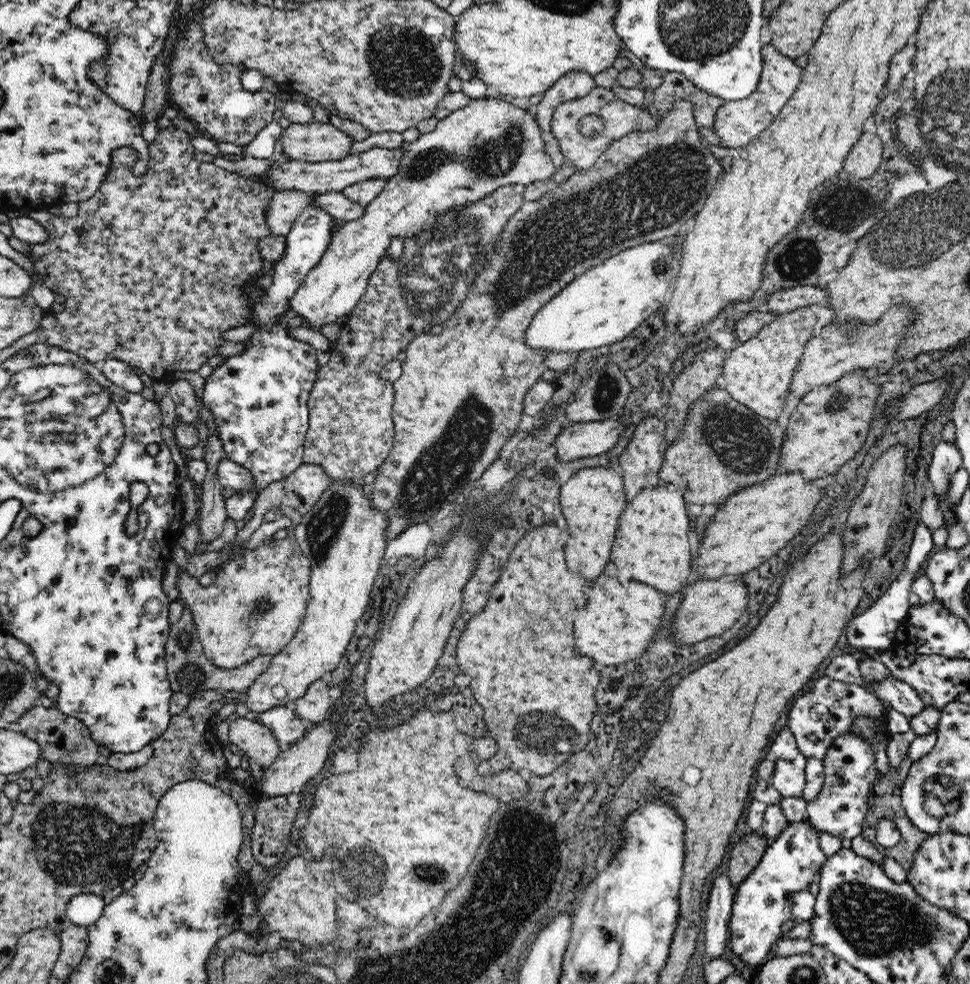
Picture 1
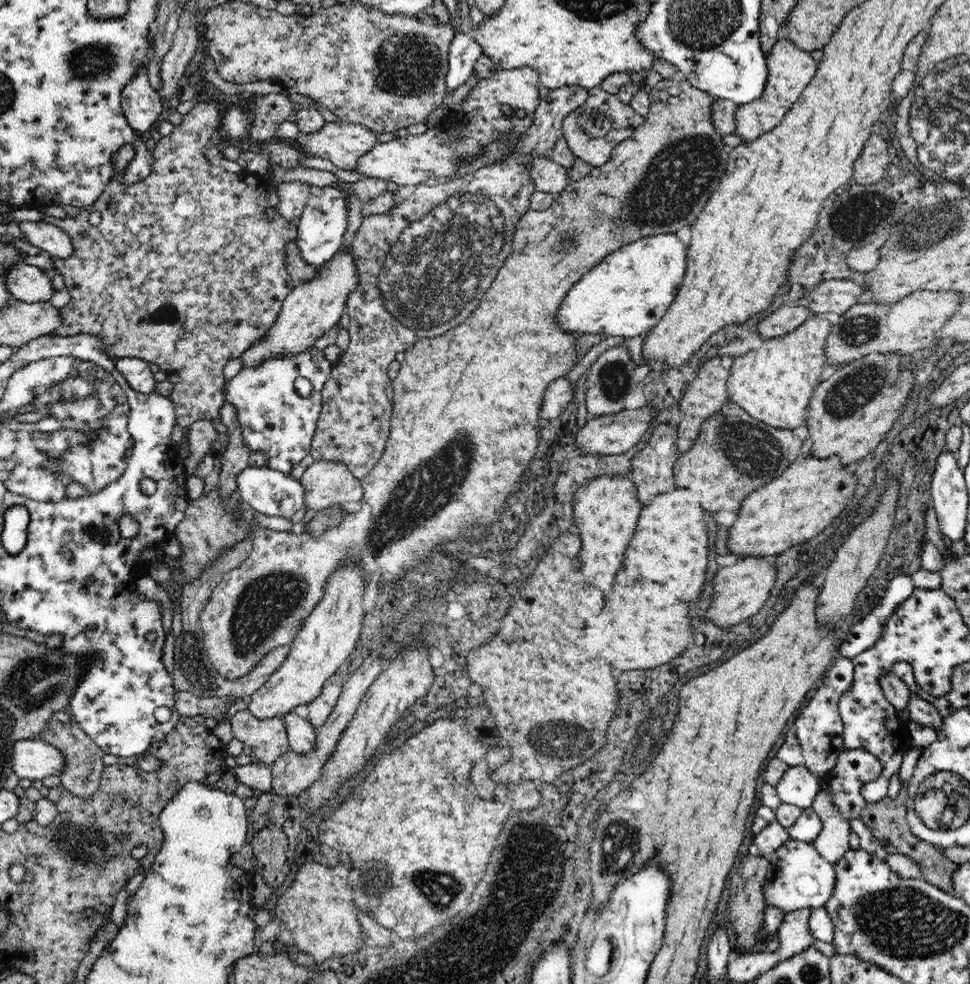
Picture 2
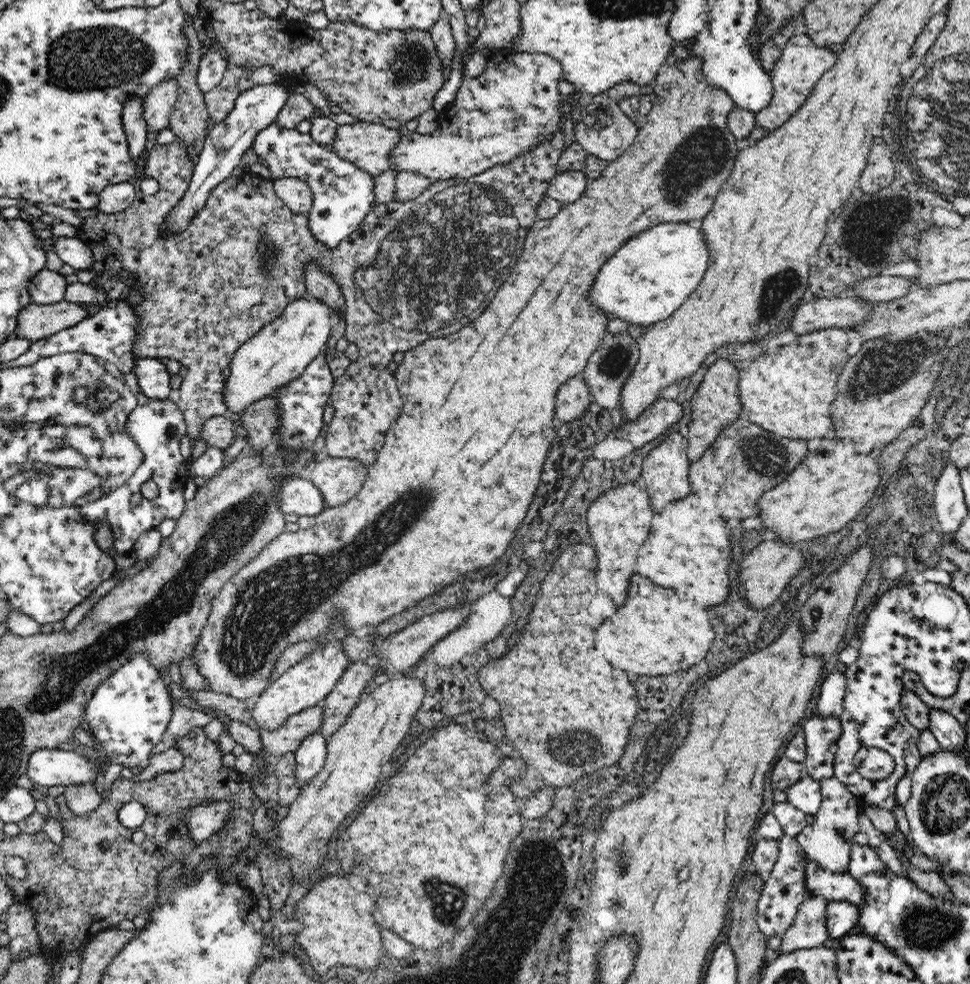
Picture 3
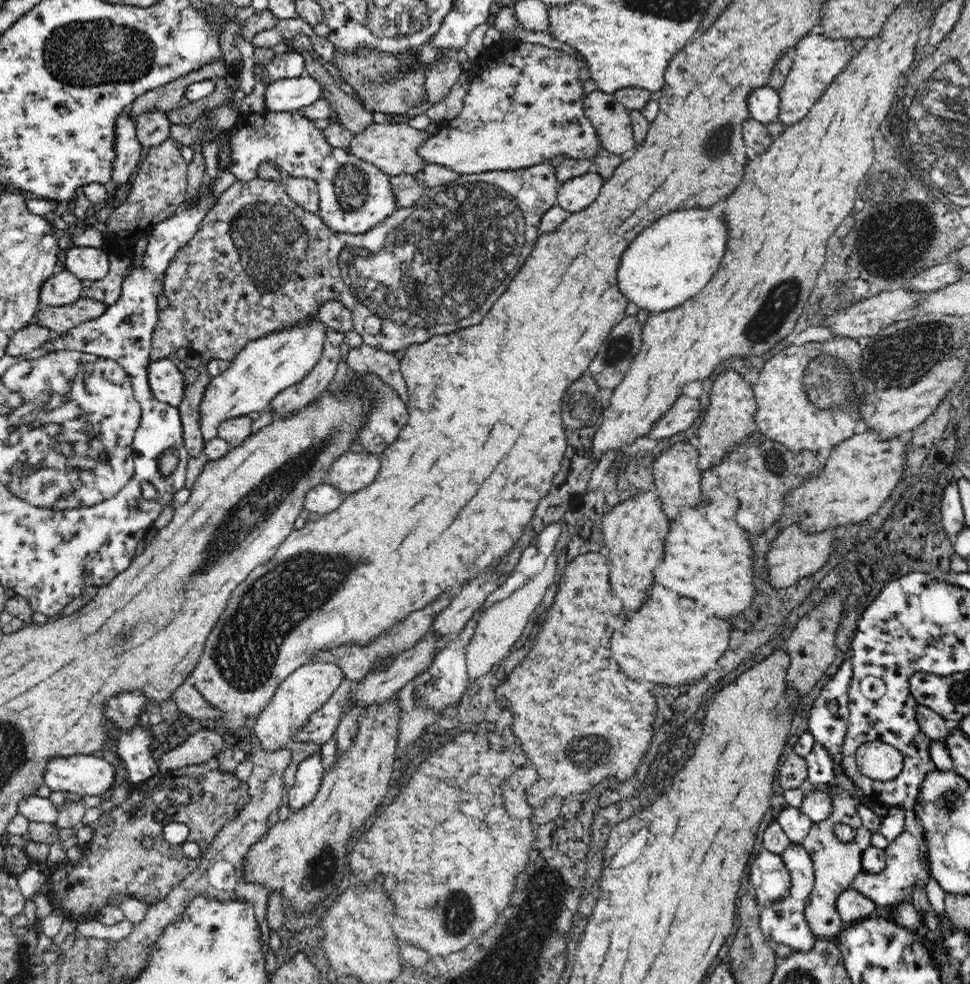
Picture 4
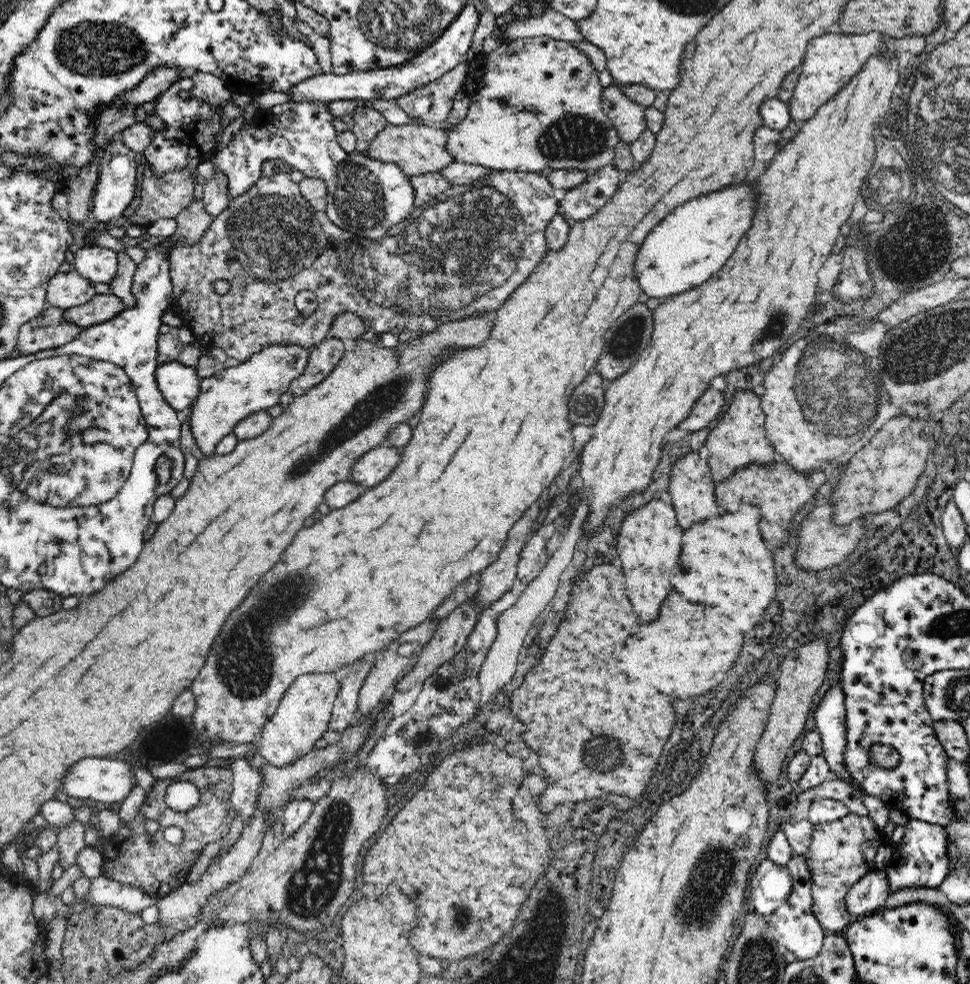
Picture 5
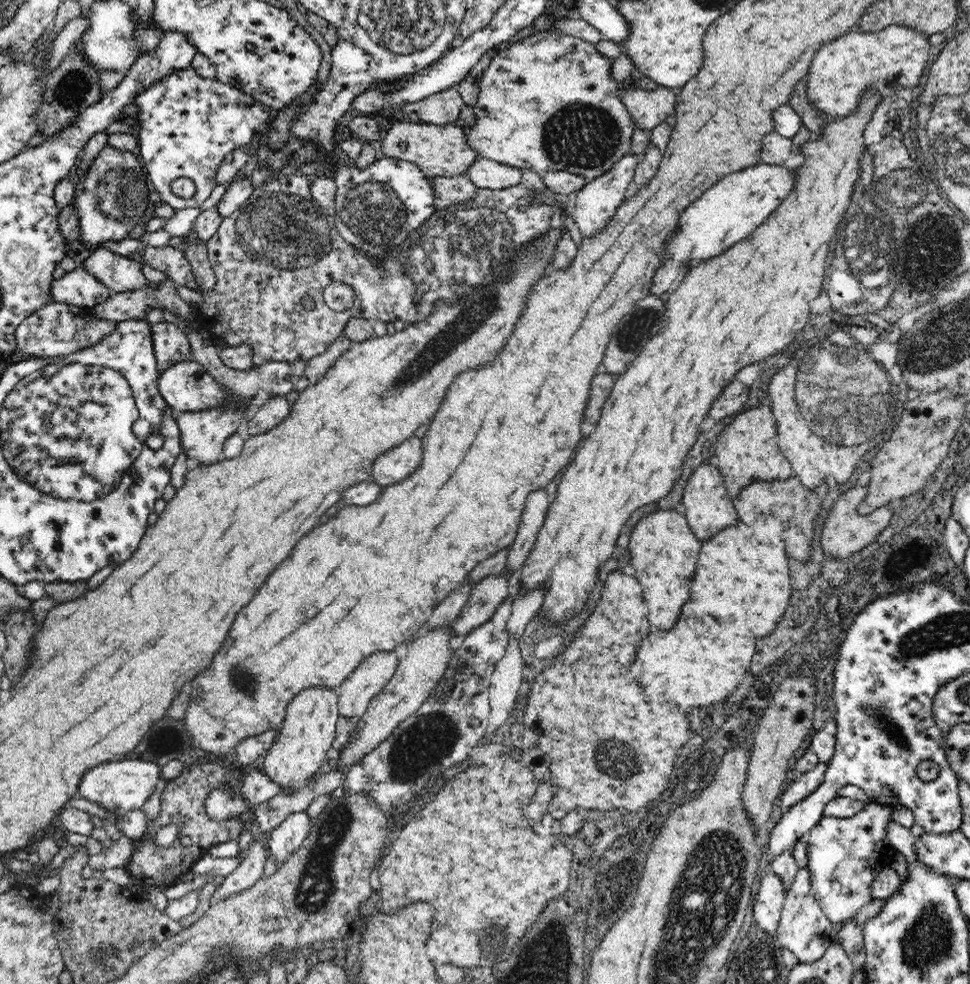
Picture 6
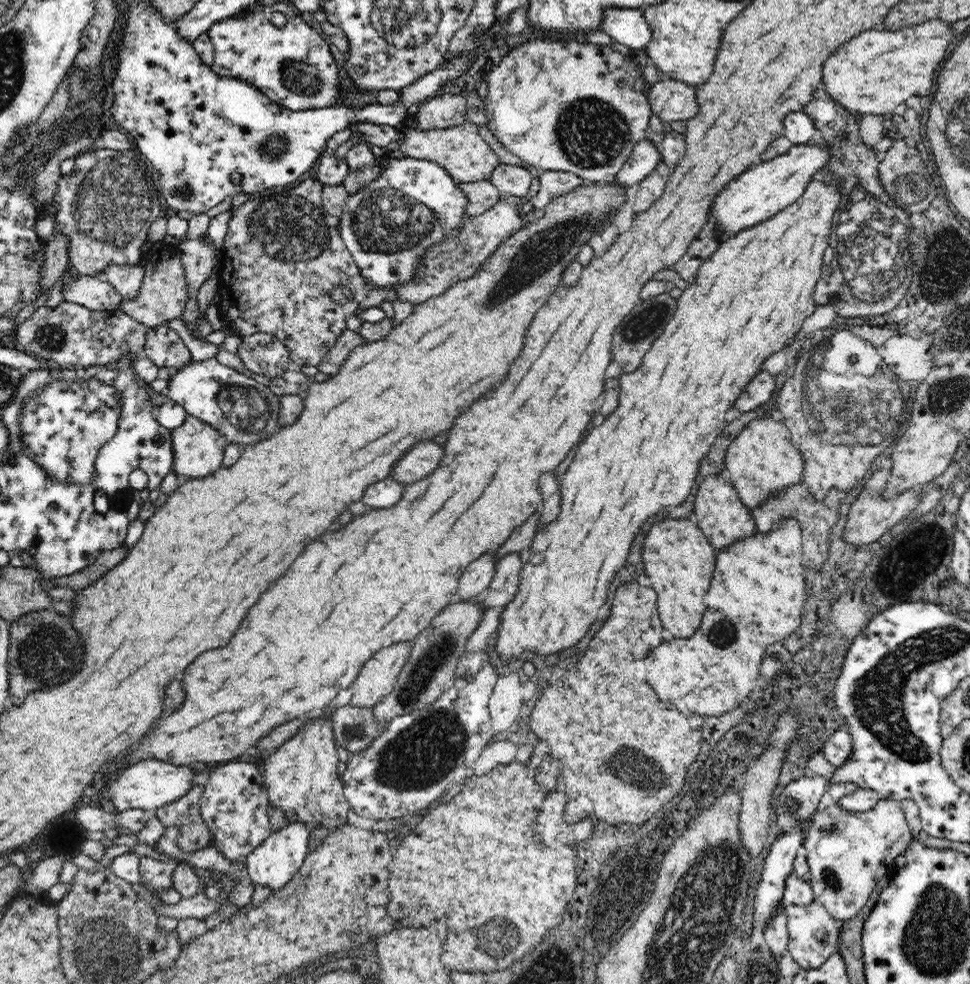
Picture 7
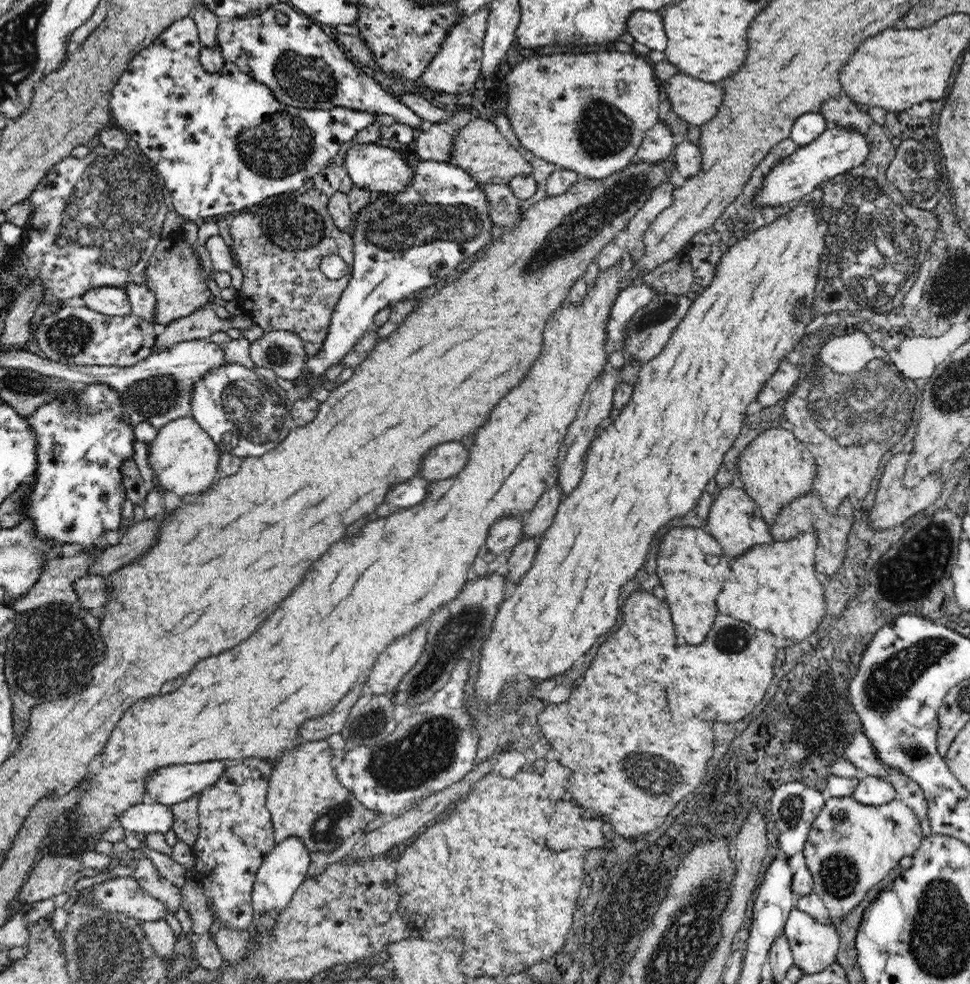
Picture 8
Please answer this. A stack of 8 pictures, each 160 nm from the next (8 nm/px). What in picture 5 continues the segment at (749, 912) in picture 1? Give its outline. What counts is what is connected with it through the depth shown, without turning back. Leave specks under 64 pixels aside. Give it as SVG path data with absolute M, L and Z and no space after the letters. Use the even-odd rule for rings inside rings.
M914 818L905 824L902 841L893 848L891 860L884 866L890 893L906 887L940 887L942 880L948 876L950 859L948 859L948 836L944 826L922 822Z

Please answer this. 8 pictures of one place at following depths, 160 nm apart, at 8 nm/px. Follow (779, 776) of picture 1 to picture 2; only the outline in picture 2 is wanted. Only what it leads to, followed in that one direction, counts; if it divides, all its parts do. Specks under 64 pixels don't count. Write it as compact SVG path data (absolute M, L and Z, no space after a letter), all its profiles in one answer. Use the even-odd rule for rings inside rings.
M805 765L790 766L776 786L782 803L793 804L798 808L810 808L818 794L820 782Z

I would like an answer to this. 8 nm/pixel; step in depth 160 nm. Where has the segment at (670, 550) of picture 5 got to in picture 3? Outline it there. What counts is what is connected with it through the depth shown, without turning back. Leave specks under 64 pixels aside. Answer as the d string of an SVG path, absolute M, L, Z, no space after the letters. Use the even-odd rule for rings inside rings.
M641 483L620 484L592 500L587 512L587 524L593 538L592 546L599 558L595 578L598 578L598 586L604 592L610 592L615 606L623 606L626 600L626 590L630 578L634 576L634 562L648 539L654 514L648 493Z

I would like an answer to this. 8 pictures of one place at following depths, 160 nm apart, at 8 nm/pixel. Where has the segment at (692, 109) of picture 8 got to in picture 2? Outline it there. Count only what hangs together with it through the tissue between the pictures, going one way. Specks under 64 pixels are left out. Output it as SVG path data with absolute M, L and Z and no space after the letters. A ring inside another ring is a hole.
M600 87L592 88L588 91L588 100L575 108L563 120L563 138L568 143L570 151L574 153L575 158L580 158L586 163L594 167L602 166L605 162L610 160L612 150L618 146L622 141L627 140L632 135L632 132L644 124L645 117L638 114L630 104L624 104L618 100L618 96L609 94ZM592 118L592 126L598 130L602 130L600 134L594 134L594 130L588 130L588 120ZM606 122L604 128L600 128Z

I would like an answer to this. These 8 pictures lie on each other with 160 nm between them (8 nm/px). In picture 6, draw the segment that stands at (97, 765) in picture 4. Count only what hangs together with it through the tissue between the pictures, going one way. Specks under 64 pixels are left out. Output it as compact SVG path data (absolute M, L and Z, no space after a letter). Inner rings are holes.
M121 759L121 761L110 760L90 768L82 776L78 784L78 794L92 802L96 802L104 808L111 816L118 818L134 808L142 809L150 794L161 788L165 783L160 777L161 766L154 762L138 759Z

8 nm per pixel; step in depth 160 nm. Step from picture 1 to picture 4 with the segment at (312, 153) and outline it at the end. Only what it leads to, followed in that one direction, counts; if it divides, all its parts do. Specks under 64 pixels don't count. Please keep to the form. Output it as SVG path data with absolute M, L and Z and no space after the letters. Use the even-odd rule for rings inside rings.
M407 123L396 124L376 124L368 126L361 134L354 135L348 152L355 157L362 159L364 162L373 164L390 176L414 175L420 172L427 162L420 157L418 148L428 141L431 135L424 129L416 129Z

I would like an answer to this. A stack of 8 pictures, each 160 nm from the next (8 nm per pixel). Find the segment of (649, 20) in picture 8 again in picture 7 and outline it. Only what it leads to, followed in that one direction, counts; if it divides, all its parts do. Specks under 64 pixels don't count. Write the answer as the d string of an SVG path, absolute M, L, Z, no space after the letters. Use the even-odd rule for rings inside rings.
M603 9L602 31L612 37L612 42L616 41L633 50L643 49L652 38L652 29L642 14L642 9Z

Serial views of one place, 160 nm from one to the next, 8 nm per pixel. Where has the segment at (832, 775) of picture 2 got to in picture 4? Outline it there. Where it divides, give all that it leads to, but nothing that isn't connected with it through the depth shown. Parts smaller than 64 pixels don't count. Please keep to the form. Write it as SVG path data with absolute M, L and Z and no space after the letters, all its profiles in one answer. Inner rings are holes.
M880 741L858 747L855 762L866 778L886 782L903 772L902 753L894 746Z

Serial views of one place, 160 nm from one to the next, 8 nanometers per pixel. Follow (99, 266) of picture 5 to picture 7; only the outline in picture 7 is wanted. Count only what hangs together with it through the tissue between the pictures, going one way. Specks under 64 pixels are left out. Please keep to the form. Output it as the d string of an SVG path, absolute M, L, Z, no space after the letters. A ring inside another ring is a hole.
M108 264L101 277L112 284L125 300L134 300L140 290L144 273L142 265Z

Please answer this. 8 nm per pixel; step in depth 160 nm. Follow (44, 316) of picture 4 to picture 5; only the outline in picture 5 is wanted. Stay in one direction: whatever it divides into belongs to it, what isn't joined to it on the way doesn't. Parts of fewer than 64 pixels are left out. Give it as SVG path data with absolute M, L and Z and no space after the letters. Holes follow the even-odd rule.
M112 293L96 294L90 302L66 309L64 319L76 325L82 325L82 327L90 327L114 318L124 308L127 306L124 305L124 301L120 297Z

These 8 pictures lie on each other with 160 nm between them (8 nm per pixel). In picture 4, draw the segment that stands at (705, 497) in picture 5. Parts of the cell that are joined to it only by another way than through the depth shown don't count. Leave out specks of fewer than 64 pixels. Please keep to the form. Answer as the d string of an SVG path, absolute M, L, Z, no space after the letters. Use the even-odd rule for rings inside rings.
M679 441L657 455L653 461L652 476L656 492L662 501L662 509L670 520L674 520L682 508L696 508L702 504L700 478L703 470L698 464L698 454L698 449L694 449L690 443Z

